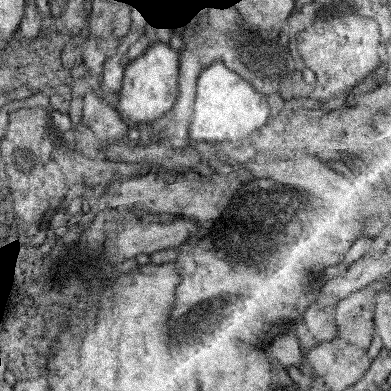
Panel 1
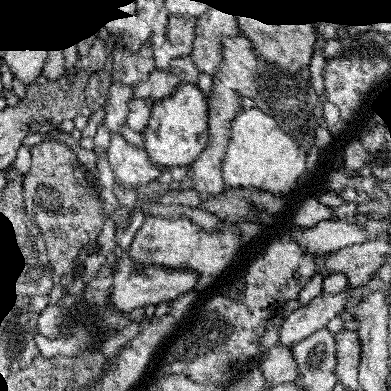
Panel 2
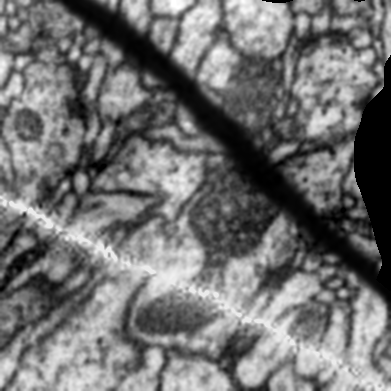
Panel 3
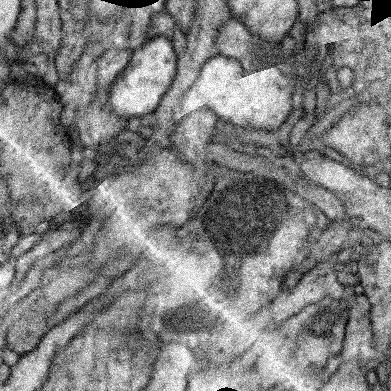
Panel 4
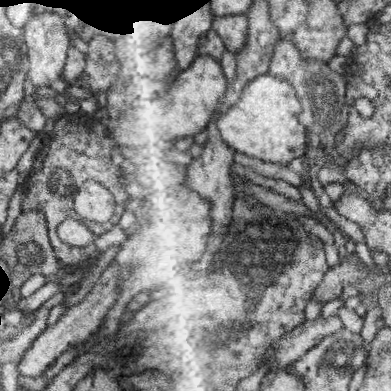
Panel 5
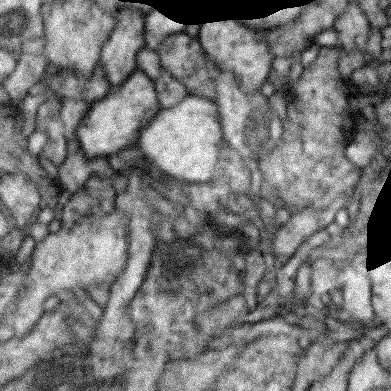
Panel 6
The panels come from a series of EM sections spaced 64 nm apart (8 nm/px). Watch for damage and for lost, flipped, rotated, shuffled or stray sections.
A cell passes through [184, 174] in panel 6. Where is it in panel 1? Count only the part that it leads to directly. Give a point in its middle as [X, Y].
[228, 109]

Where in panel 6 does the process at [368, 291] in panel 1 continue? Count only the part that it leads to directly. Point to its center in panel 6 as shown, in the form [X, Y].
[261, 380]

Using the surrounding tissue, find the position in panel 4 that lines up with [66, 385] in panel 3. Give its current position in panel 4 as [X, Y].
[97, 385]

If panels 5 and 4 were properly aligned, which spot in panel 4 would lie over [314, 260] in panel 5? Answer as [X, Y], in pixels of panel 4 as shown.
[295, 228]

